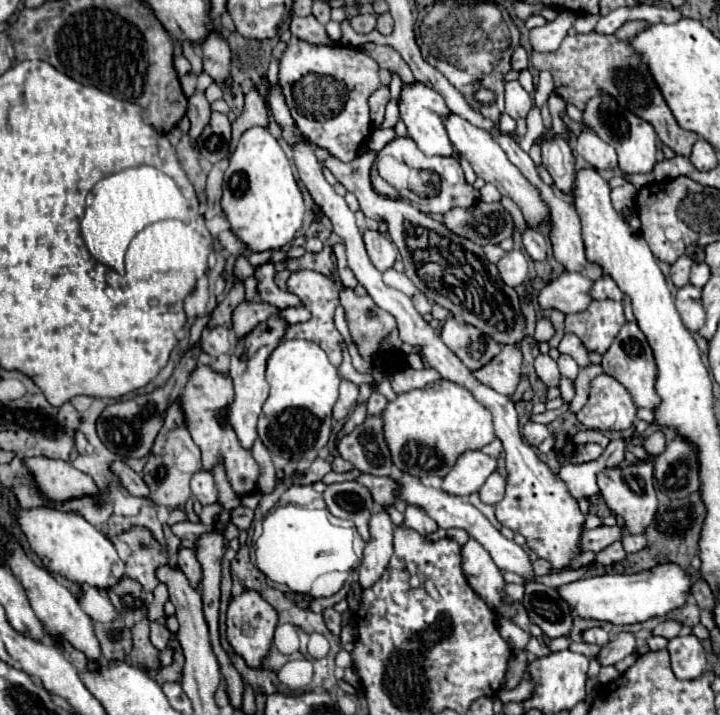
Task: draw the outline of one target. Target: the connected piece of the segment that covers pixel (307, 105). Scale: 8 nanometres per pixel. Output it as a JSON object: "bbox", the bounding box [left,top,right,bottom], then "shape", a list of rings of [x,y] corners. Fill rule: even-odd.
{"bbox":[279,40,381,162],"shape":[[[291,40],[279,62],[279,84],[297,128],[309,142],[331,152],[337,160],[351,162],[373,130],[367,100],[381,88],[379,64],[355,48],[315,46],[305,40]]]}

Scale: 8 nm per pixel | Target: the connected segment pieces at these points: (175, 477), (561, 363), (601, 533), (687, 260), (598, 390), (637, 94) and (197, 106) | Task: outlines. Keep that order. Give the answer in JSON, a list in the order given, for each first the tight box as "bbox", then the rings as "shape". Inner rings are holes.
[{"bbox":[143,400,201,510],"shape":[[[179,400],[173,402],[167,410],[165,416],[165,424],[153,444],[151,450],[151,458],[147,460],[145,468],[143,468],[143,480],[147,478],[147,486],[149,486],[149,500],[153,506],[165,506],[167,510],[183,510],[187,500],[191,498],[191,488],[189,488],[189,480],[195,472],[201,472],[201,452],[199,446],[191,440],[189,430],[185,428],[185,418],[181,412],[181,404]]]},{"bbox":[557,354,579,382],"shape":[[[561,354],[561,356],[557,358],[557,366],[559,366],[561,374],[563,374],[565,378],[569,378],[571,382],[577,378],[579,366],[577,366],[577,362],[575,362],[571,356],[567,356],[567,354]]]},{"bbox":[579,526,623,552],"shape":[[[599,526],[595,530],[585,530],[583,532],[583,540],[579,540],[579,548],[583,548],[585,552],[599,552],[603,548],[607,548],[609,544],[613,544],[615,540],[623,538],[623,528],[605,528]]]},{"bbox":[671,256,694,288],"shape":[[[681,256],[675,264],[671,264],[671,280],[677,288],[683,288],[689,284],[689,270],[694,261],[689,256]]]},{"bbox":[577,374,635,430],"shape":[[[599,374],[593,378],[589,398],[579,410],[577,420],[591,430],[627,430],[635,422],[635,404],[625,386],[613,376]]]},{"bbox":[531,30,699,156],"shape":[[[595,30],[587,34],[575,34],[575,36],[567,36],[561,42],[559,50],[555,52],[549,52],[549,54],[533,52],[531,60],[537,70],[549,70],[553,74],[555,94],[561,96],[567,104],[573,104],[579,110],[583,110],[587,106],[587,100],[591,100],[591,96],[605,92],[611,98],[615,98],[623,108],[637,114],[641,120],[647,120],[655,128],[659,140],[665,146],[669,146],[675,154],[681,154],[681,156],[691,154],[691,148],[699,136],[695,132],[679,128],[647,64],[633,50],[629,38],[619,40],[615,34],[603,36]]]},{"bbox":[187,92,211,146],"shape":[[[195,92],[189,98],[187,116],[191,120],[189,138],[191,138],[191,144],[195,146],[195,140],[199,138],[199,132],[203,132],[203,128],[209,124],[209,118],[211,118],[211,108],[209,108],[209,102],[207,102],[207,98],[205,98],[203,92]]]}]

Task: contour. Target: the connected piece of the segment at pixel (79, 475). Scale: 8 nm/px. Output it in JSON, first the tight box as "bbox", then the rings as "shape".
{"bbox":[25,456,101,502],"shape":[[[47,456],[25,458],[25,466],[31,470],[33,480],[41,496],[53,502],[67,502],[71,498],[99,496],[101,488],[95,480],[67,464],[65,460],[53,460]]]}

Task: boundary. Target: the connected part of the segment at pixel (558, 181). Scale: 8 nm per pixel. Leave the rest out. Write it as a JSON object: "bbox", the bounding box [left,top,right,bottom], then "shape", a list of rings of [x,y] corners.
{"bbox":[541,138,575,194],"shape":[[[561,138],[541,142],[541,156],[543,156],[543,164],[547,166],[555,186],[563,194],[571,192],[573,180],[575,180],[575,158],[573,158],[569,144]]]}

